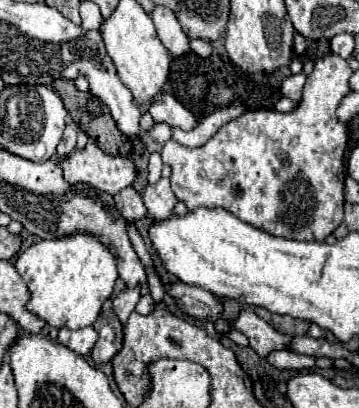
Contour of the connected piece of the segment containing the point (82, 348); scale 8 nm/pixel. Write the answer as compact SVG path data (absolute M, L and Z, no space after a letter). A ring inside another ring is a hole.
M62 327L58 331L58 343L66 345L68 349L72 349L78 355L88 355L90 349L94 347L96 339L98 339L98 333L94 327L82 327L76 331Z

